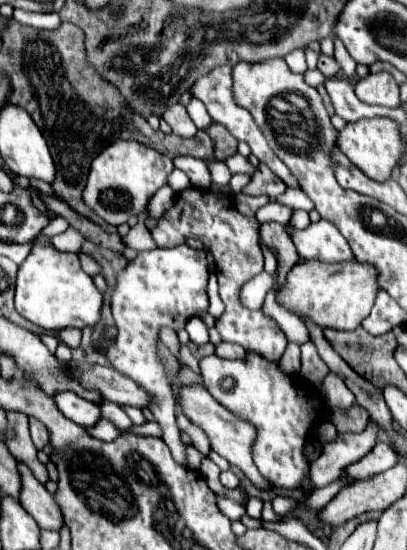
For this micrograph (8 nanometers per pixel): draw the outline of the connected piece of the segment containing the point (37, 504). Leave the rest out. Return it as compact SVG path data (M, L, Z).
M19 463L19 469L23 469L23 497L19 499L19 503L29 515L33 515L41 529L61 531L65 521L59 505L55 503L55 497L33 477L33 473L25 465Z

